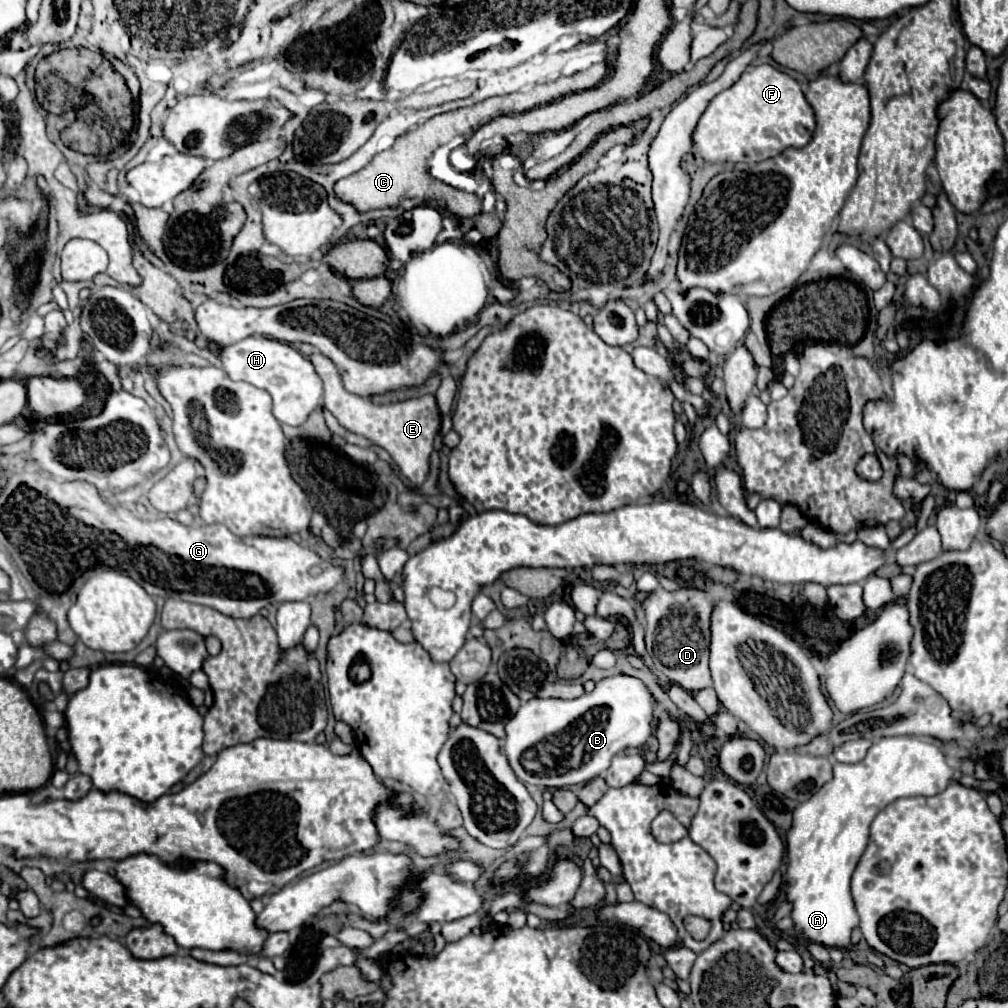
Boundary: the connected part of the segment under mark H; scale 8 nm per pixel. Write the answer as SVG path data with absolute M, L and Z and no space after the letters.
M247 337L239 343L223 347L219 357L223 361L223 369L233 381L251 383L259 389L265 389L273 397L273 415L283 425L303 425L309 413L321 405L323 385L313 369L313 363L287 343L267 337Z

